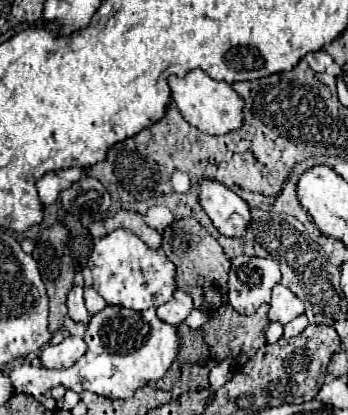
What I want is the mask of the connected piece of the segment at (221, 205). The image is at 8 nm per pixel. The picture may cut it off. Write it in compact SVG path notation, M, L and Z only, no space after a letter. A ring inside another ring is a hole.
M200 179L200 205L226 237L242 237L250 221L248 203L216 179Z

